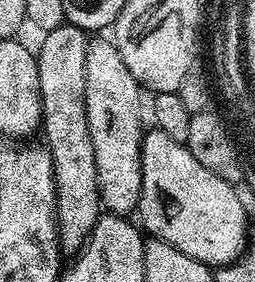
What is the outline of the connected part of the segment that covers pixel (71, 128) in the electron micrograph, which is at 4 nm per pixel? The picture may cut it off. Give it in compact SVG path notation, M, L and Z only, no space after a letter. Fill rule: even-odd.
M64 22L57 29L41 36L41 49L36 49L37 69L39 70L39 94L41 95L41 127L45 132L44 147L48 148L53 163L53 177L57 191L57 240L62 253L72 258L80 252L89 239L95 222L103 215L103 207L97 186L95 151L88 133L87 110L84 108L84 71L87 68L87 52L90 37L82 28Z

